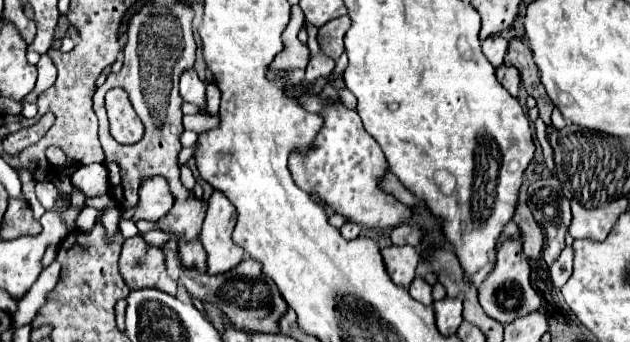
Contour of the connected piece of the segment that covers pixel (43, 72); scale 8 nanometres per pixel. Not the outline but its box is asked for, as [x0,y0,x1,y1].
[23,54,57,103]

